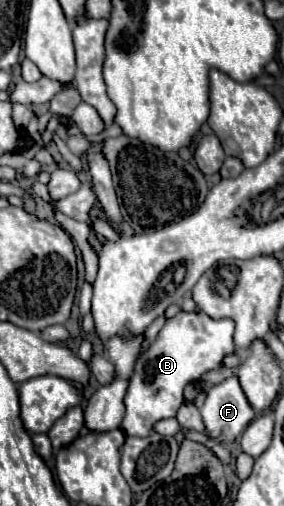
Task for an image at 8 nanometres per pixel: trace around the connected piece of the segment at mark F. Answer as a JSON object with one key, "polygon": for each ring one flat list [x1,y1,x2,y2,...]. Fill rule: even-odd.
{"polygon":[[231,376,207,390,207,400,201,406,201,416,207,430,211,432,211,440,229,444,253,420,255,410,249,404,239,378]]}

